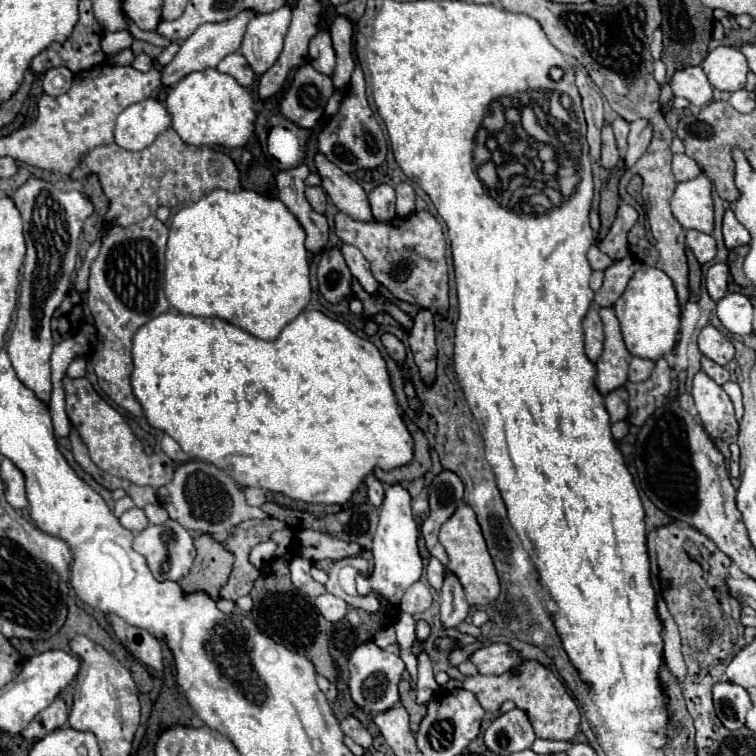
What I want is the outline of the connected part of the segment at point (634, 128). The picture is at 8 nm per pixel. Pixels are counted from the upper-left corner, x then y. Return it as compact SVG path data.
M638 119L638 121L632 121L630 123L630 135L628 135L628 151L624 155L624 163L626 163L626 169L630 169L638 159L640 155L646 151L648 143L652 139L652 127L646 119Z

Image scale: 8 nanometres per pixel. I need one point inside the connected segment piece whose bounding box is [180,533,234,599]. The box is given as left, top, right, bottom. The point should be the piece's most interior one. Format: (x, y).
(212, 566)

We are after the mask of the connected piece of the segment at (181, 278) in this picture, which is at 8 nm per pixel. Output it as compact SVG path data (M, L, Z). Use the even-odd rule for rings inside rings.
M216 189L172 217L166 245L164 293L172 309L182 315L226 319L258 339L274 341L284 325L305 310L311 300L304 231L280 199L262 197L254 191L230 193Z

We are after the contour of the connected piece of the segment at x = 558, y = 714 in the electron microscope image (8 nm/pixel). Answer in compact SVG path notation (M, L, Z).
M522 661L518 669L502 675L468 677L464 689L472 691L488 713L498 711L504 701L512 699L516 707L528 715L534 733L540 739L572 741L579 731L581 714L574 698L556 675L538 661Z

